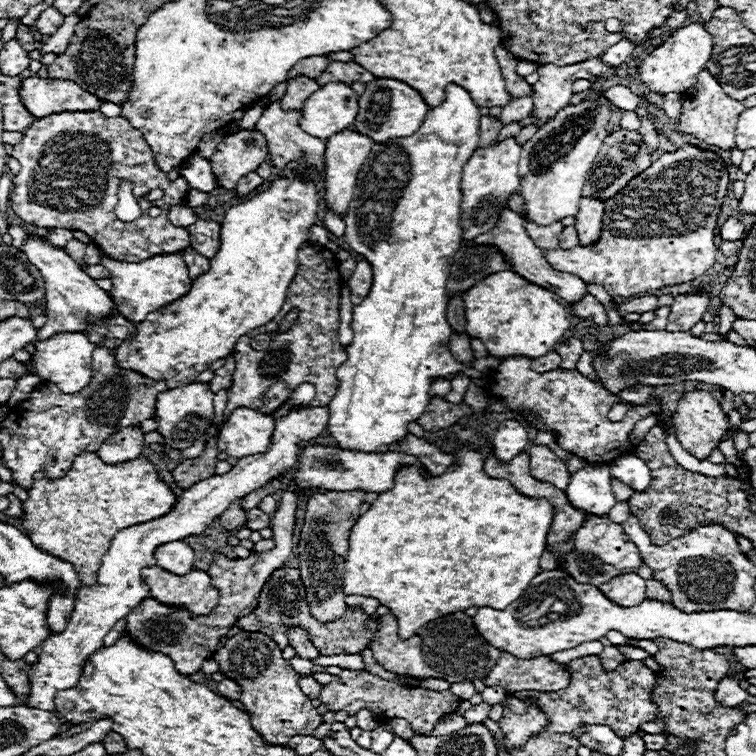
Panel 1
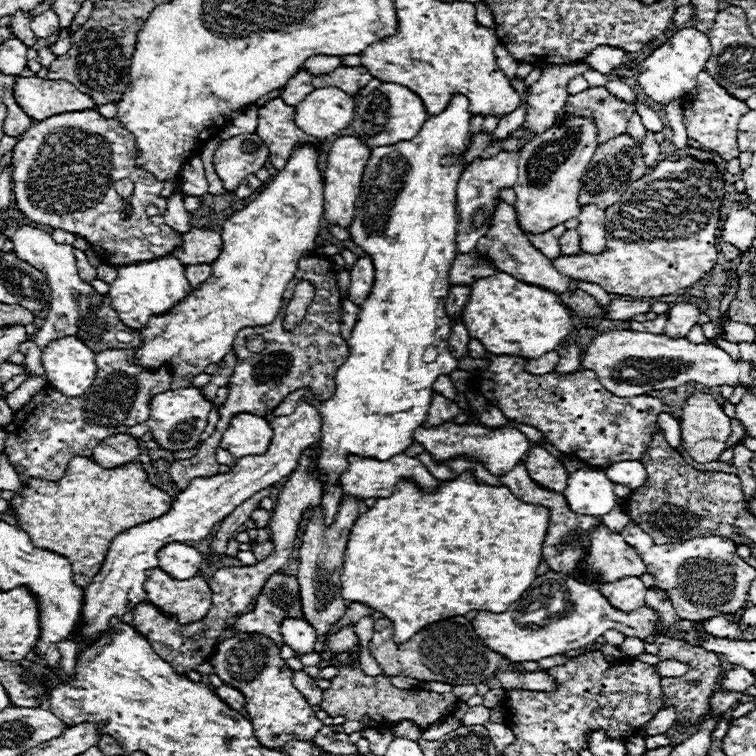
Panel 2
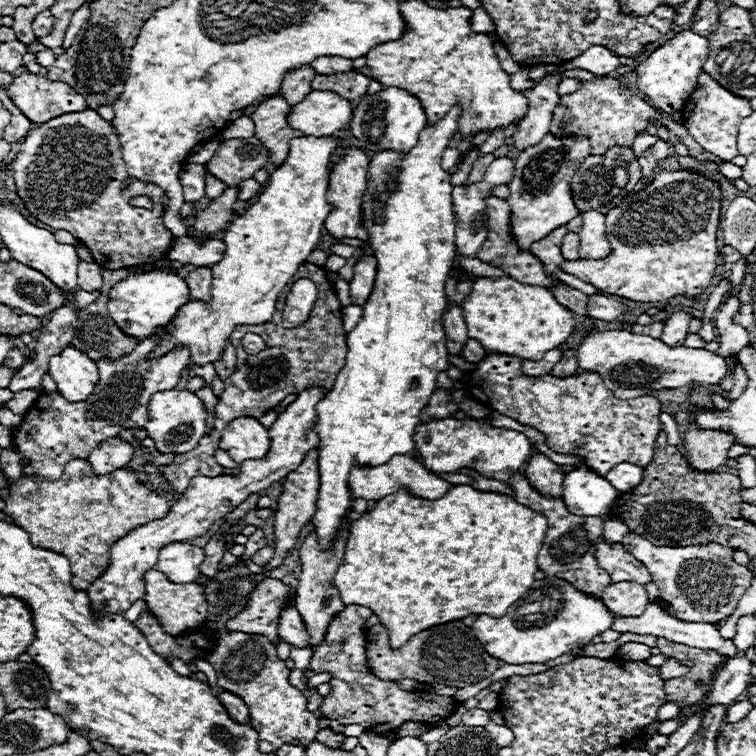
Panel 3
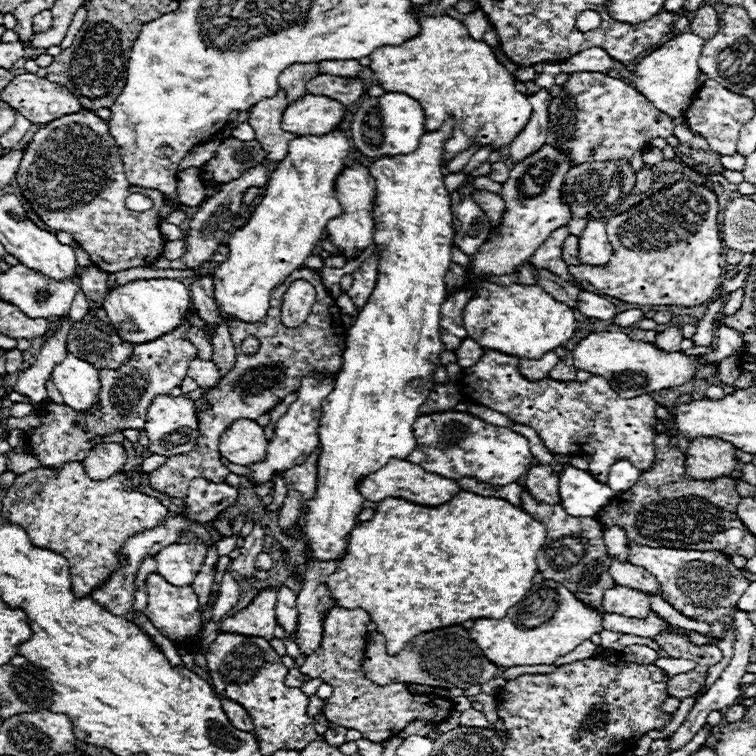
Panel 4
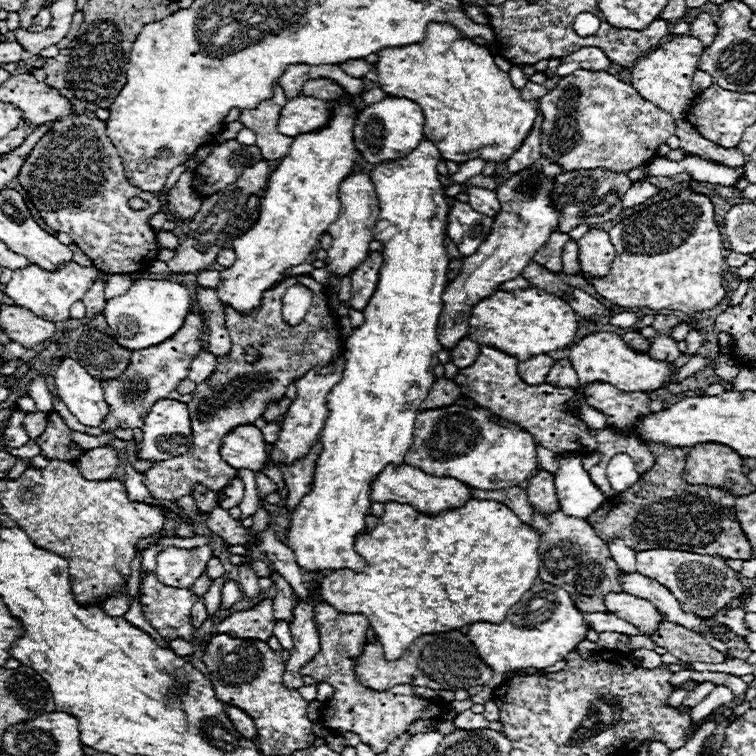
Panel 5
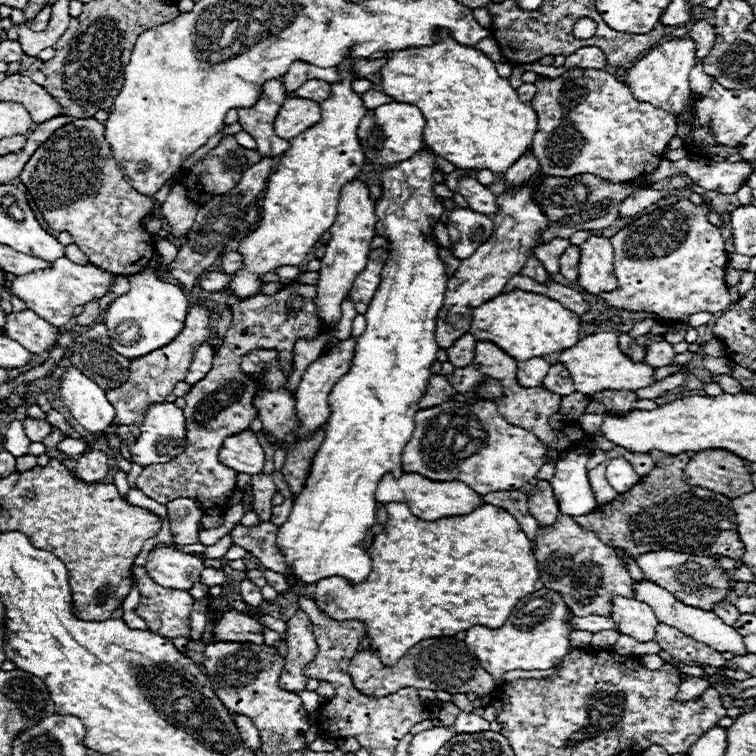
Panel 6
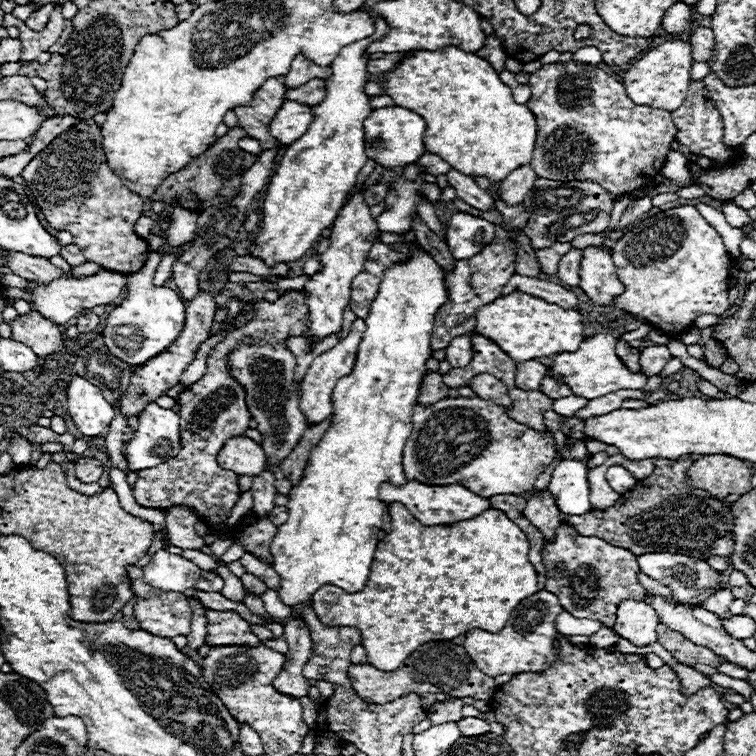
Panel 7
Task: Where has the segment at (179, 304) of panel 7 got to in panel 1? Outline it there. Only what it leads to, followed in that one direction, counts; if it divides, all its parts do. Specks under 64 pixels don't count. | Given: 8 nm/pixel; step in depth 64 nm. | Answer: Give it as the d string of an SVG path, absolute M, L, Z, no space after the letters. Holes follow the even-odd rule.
M100 252L102 266L110 270L112 274L112 290L110 296L116 302L116 310L130 322L138 324L144 322L146 314L154 312L160 306L168 306L170 302L182 298L184 294L190 292L192 280L188 276L186 262L180 254L160 254L150 260L142 262L118 262L118 260L108 260L106 254Z

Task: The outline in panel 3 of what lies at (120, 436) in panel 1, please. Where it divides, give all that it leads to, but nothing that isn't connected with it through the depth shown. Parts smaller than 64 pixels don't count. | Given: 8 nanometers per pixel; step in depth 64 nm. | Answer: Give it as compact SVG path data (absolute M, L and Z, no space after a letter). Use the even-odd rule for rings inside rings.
M108 438L100 442L86 460L96 476L104 476L118 468L124 468L130 462L132 452L134 448L128 442L122 442L118 438Z

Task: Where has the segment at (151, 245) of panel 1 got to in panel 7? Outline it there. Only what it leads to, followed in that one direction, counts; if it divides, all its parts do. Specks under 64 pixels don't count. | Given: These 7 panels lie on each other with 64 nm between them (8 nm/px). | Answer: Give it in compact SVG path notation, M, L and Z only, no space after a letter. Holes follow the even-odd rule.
M82 120L76 128L60 134L24 168L22 178L48 224L56 230L68 230L88 262L124 274L138 272L144 266L148 244L134 234L134 224L144 210L144 198L130 192L122 180L110 172L102 150L100 126Z

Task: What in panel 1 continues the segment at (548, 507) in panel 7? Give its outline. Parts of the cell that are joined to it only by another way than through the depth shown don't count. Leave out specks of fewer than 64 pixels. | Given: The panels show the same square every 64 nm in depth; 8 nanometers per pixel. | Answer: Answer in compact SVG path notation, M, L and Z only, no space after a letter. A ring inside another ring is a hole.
M532 446L528 450L530 458L530 472L540 482L550 482L560 490L566 490L570 482L570 472L566 468L566 462L560 460L550 448L546 446Z

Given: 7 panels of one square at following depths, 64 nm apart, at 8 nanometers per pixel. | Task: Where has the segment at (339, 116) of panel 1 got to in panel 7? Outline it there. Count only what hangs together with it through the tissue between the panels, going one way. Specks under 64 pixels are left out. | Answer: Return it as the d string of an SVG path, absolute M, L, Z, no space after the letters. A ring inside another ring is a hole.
M286 100L270 122L270 134L284 146L290 146L306 134L312 122L312 108Z

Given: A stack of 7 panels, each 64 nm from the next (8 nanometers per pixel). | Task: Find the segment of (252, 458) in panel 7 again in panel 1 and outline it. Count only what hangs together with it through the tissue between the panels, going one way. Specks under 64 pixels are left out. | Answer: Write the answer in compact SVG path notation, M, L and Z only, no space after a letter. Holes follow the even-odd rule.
M238 408L230 414L220 430L218 450L232 458L262 454L268 450L274 432L274 418L248 408Z

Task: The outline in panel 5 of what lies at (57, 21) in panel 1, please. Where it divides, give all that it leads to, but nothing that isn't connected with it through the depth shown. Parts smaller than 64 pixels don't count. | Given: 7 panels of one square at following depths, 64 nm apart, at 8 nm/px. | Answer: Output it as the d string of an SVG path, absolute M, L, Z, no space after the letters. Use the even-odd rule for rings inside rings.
M42 8L42 12L38 16L34 16L34 24L30 26L32 32L42 32L44 28L48 28L52 16L50 16L50 8Z

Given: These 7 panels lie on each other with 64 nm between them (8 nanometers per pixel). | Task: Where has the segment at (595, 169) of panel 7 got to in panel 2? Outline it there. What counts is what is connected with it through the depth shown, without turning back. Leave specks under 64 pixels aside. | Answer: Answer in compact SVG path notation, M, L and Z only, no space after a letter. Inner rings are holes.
M590 86L584 92L570 94L566 106L556 116L556 126L562 122L564 114L574 114L582 118L592 118L598 130L598 146L626 134L626 124L636 112L634 104L626 104L612 96L604 86Z

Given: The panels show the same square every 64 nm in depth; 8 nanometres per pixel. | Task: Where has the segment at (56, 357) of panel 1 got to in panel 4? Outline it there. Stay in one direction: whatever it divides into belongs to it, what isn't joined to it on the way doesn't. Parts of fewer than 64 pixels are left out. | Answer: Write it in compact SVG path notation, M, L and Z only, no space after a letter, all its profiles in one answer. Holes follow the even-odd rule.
M66 354L66 358L54 366L52 382L60 390L64 404L68 404L76 412L88 412L98 404L98 370L72 354Z

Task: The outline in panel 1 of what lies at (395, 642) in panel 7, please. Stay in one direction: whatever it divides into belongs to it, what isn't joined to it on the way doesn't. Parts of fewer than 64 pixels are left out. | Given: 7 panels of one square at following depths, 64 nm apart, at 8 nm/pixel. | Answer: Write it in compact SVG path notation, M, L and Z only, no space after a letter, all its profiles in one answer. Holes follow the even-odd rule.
M460 446L454 456L458 458L460 466L458 468L448 468L446 474L442 476L430 476L422 478L422 474L416 468L402 468L400 472L396 472L394 478L394 488L388 494L380 494L376 498L376 502L370 506L370 510L366 514L362 514L356 524L350 530L350 548L346 552L346 566L344 566L344 578L342 578L342 588L344 594L356 594L356 596L366 596L366 598L376 598L382 606L386 606L398 622L398 636L402 640L408 640L410 636L416 634L416 630L436 618L442 618L446 614L452 612L464 612L466 608L494 608L494 610L504 610L508 604L512 604L516 598L520 598L524 594L524 590L528 588L530 580L540 572L540 556L546 550L546 536L552 524L552 516L554 516L554 508L548 504L548 500L538 500L538 498L528 498L516 492L516 488L508 482L508 480L498 480L498 478L490 478L484 472L484 456L478 450L472 450L468 446Z

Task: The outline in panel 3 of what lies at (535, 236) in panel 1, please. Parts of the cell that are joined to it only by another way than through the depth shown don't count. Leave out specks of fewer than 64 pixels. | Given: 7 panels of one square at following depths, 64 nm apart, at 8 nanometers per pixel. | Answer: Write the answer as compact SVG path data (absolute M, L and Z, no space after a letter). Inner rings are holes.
M560 226L560 228L552 230L544 240L540 240L538 244L532 244L532 254L544 264L546 272L556 276L564 284L568 284L568 286L572 286L576 290L582 290L584 294L596 294L598 290L594 286L590 286L588 282L582 282L582 280L578 280L578 278L574 278L574 276L560 270L560 264L564 262L564 258L560 254L560 244L562 244L566 234L568 234L566 226Z

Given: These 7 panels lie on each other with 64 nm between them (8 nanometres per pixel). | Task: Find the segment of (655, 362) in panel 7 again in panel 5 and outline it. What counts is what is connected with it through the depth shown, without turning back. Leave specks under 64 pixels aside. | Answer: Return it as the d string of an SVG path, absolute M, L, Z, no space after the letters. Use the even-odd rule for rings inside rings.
M668 336L654 338L650 346L650 358L660 360L660 362L670 362L670 338Z

